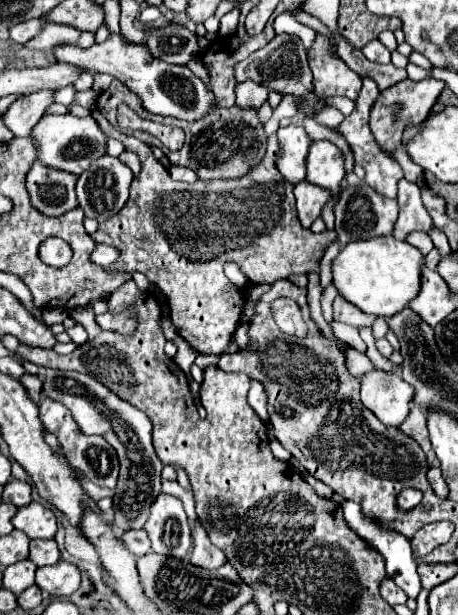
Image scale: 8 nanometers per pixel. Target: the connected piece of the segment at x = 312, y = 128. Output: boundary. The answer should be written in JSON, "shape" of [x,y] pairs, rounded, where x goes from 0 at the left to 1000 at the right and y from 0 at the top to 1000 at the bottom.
{"shape":[[[679,192],[664,193],[662,207],[683,229],[718,228],[738,237],[751,254],[751,272],[755,283],[773,275],[771,249],[747,220],[729,215],[714,205],[694,202]]]}

